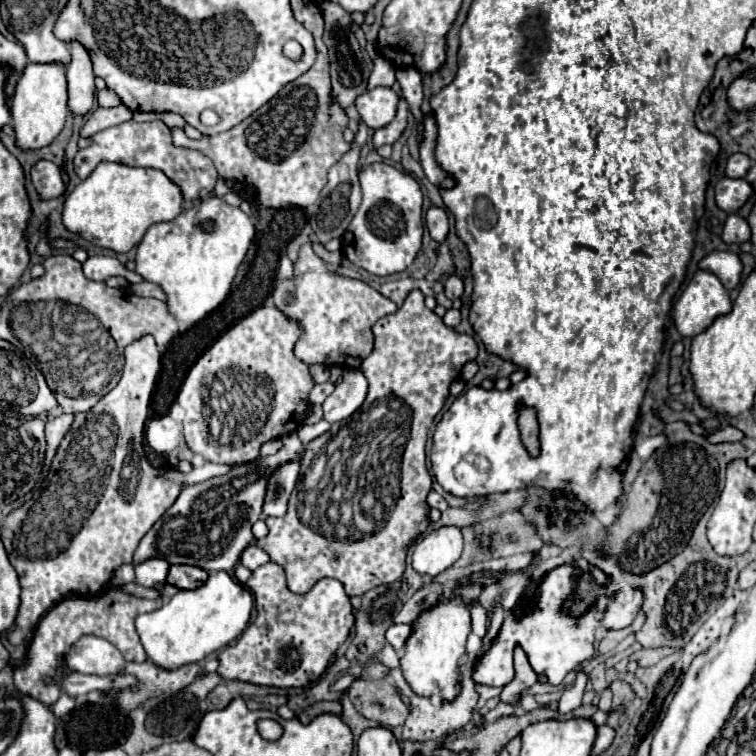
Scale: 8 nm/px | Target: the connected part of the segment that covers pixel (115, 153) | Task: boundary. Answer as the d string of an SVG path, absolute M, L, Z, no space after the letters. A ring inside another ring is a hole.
M127 120L113 128L101 130L91 140L93 140L91 146L81 148L73 160L75 172L81 180L85 180L99 162L121 162L127 166L155 168L155 170L161 170L167 178L171 178L171 182L175 182L179 186L185 202L191 202L191 200L209 196L219 178L211 158L207 158L205 154L199 154L199 150L185 150L185 148L173 146L171 132L161 120L141 122L141 124L135 120Z

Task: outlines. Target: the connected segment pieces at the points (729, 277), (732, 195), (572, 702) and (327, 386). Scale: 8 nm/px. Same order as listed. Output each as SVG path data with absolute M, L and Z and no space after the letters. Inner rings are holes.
M715 250L711 254L707 254L701 262L699 262L701 270L709 270L713 272L727 290L733 290L739 282L741 282L741 272L743 272L743 264L739 260L739 256L735 252L725 252L725 250Z
M721 178L715 186L715 198L717 198L717 206L725 212L737 212L747 198L751 196L751 186L747 180L743 178Z
M583 672L577 674L577 680L573 687L563 694L560 698L557 711L566 714L582 705L583 692L585 692L585 684L587 684L587 676Z
M325 382L325 384L315 384L311 394L309 394L309 402L311 404L323 404L325 398L335 390L335 384L333 382Z

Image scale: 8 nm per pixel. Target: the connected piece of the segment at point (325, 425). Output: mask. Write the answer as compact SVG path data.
M321 420L321 422L317 422L317 424L303 424L303 426L297 430L297 434L299 434L299 438L307 444L307 442L315 440L317 436L325 434L329 428L331 428L331 424L329 424L327 420Z

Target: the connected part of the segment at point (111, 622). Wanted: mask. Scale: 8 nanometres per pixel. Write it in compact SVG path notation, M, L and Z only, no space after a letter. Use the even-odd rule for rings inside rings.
M109 590L97 598L81 598L81 596L71 596L59 604L55 604L39 622L35 628L35 636L31 640L27 660L23 666L15 670L15 690L23 696L35 698L43 702L45 706L51 706L57 702L61 696L61 690L57 684L45 684L43 678L53 676L59 678L59 664L63 656L69 652L69 648L85 634L95 634L99 638L109 640L113 646L121 650L125 660L133 662L145 662L147 654L143 650L143 644L139 640L139 634L135 630L135 618L141 612L151 612L161 608L161 598L157 600L145 600L145 598L135 598L125 592L115 592Z

